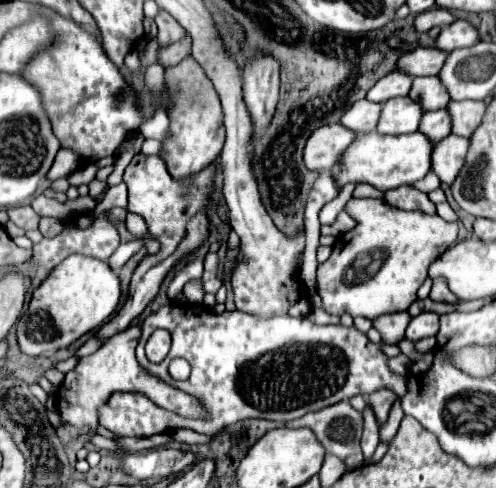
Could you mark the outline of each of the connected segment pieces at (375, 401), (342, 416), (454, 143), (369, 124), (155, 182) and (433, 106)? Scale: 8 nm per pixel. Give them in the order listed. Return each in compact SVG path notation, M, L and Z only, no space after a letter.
M380 388L380 390L376 390L376 392L370 394L370 406L372 406L372 410L374 410L376 418L378 418L378 424L386 422L388 412L390 412L392 404L396 402L396 398L398 396L390 388Z
M338 402L332 404L324 410L318 412L308 412L304 414L300 420L288 422L284 424L286 428L310 428L314 432L314 436L318 438L318 442L324 446L326 454L334 454L338 456L346 466L350 468L358 468L364 464L364 456L360 450L360 436L362 436L362 412L354 410L348 402Z
M454 134L436 144L436 154L432 154L432 170L436 172L440 182L448 186L454 184L466 162L468 148L470 148L468 138Z
M358 100L352 104L352 108L346 110L340 124L360 134L374 132L380 120L380 112L382 112L382 104L374 104L370 100Z
M142 152L136 154L132 162L126 166L124 182L128 184L128 212L140 214L146 220L150 232L162 244L162 250L154 256L146 256L134 270L132 282L130 282L130 296L126 304L118 310L118 314L112 320L108 320L96 332L96 338L100 344L104 344L114 334L126 330L130 322L138 318L142 310L150 304L150 300L158 294L158 288L164 276L168 274L168 270L192 248L204 242L204 238L208 236L208 220L204 212L204 202L212 190L212 176L214 176L214 166L210 164L208 168L204 168L204 172L200 172L200 176L196 176L196 184L192 184L192 188L184 188L184 184L176 184L176 180L172 180L172 176L168 174L166 162L160 156L146 156Z
M420 76L420 78L416 78L414 84L412 84L410 94L414 96L414 100L420 100L420 104L424 104L426 112L446 108L448 100L450 100L448 90L438 76Z

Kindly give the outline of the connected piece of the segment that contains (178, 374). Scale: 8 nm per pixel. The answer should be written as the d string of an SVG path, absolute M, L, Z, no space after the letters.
M184 358L172 360L170 364L170 376L176 380L186 380L190 376L190 364Z

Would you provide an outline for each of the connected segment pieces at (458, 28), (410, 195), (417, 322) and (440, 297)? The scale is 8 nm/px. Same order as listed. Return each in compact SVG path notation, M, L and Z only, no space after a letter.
M456 20L454 24L446 26L438 40L436 40L436 46L444 52L452 52L456 48L466 48L466 46L474 46L480 42L480 32L478 28L468 22L468 20Z
M400 186L400 188L394 188L394 190L388 190L384 200L394 206L394 208L400 208L400 210L420 210L424 214L436 214L436 206L428 200L428 196L412 186Z
M422 312L414 316L406 328L406 338L416 342L426 336L434 336L438 332L438 314L436 312Z
M436 278L434 280L430 298L436 300L436 302L456 302L456 296L450 292L450 288L448 288L448 284L446 284L444 278Z

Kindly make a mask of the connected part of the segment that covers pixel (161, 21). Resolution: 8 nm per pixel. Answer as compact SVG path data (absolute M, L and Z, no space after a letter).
M160 8L160 12L156 14L154 22L158 29L157 40L160 46L172 44L172 42L180 40L180 38L186 34L184 28L178 24L178 20L172 18L172 16L170 16L166 10L162 10L162 8Z

